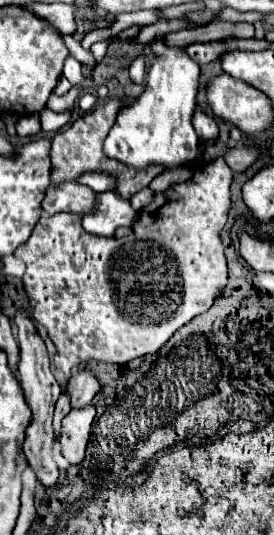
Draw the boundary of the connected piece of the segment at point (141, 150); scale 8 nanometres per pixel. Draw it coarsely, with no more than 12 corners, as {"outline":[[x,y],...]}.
{"outline":[[156,35],[148,87],[104,153],[174,169],[198,151],[200,65]]}

